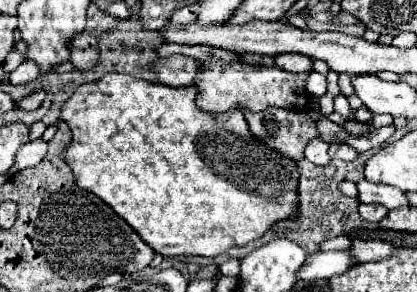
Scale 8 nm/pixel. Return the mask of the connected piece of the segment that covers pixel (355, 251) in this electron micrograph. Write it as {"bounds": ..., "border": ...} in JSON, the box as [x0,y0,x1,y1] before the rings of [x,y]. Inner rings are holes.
{"bounds":[349,240,393,264],"border":[[[353,240],[349,252],[355,264],[361,264],[361,262],[389,258],[393,254],[393,244],[381,240]]]}

